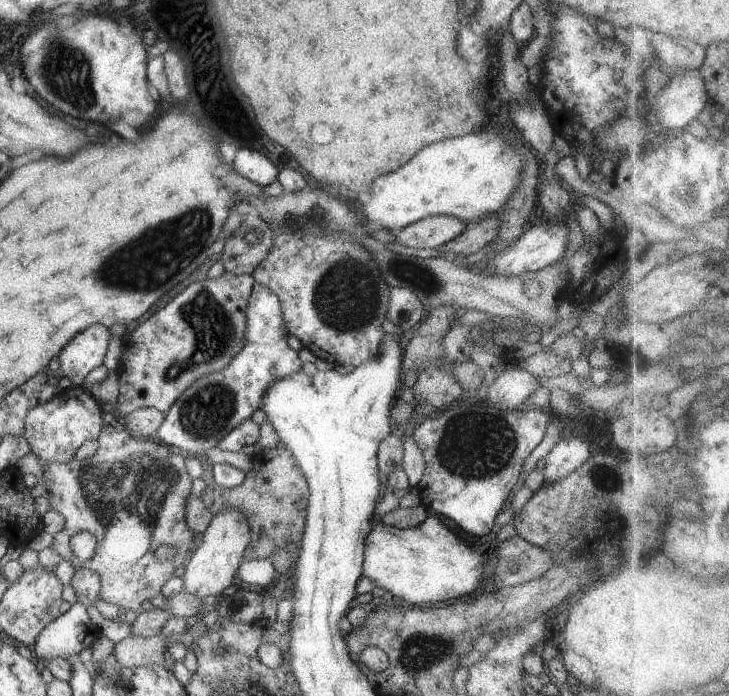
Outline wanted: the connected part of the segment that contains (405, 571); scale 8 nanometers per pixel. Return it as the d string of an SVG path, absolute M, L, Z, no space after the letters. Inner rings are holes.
M428 516L418 526L397 529L386 526L376 519L370 534L366 537L363 562L363 575L371 578L379 587L402 598L407 606L426 604L426 602L446 602L463 596L474 595L486 590L489 580L484 575L484 558L480 552L472 550L464 538L452 532L438 516Z

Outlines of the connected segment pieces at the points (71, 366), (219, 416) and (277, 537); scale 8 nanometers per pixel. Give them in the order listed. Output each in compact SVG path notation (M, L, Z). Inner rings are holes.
M93 324L74 336L58 356L60 358L59 368L61 372L64 372L63 376L70 379L74 386L84 387L86 375L103 363L111 338L109 327L103 324Z
M255 282L247 306L246 342L242 352L220 372L199 378L186 389L165 414L155 439L189 452L190 456L204 451L214 453L220 440L261 408L262 397L272 382L303 368L300 356L287 343L289 335L279 298L267 286Z
M280 442L274 448L258 448L252 456L251 467L245 472L245 479L237 487L221 487L212 482L203 492L201 499L204 504L217 515L227 507L237 508L246 515L250 527L250 544L246 548L245 559L268 559L275 566L278 574L289 575L299 557L301 540L305 529L305 518L309 503L309 484L300 470L292 453Z

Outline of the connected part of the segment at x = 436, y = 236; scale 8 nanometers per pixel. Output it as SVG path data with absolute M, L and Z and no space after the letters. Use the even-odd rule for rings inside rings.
M429 216L394 233L395 242L410 248L438 248L460 237L468 225L455 216Z

